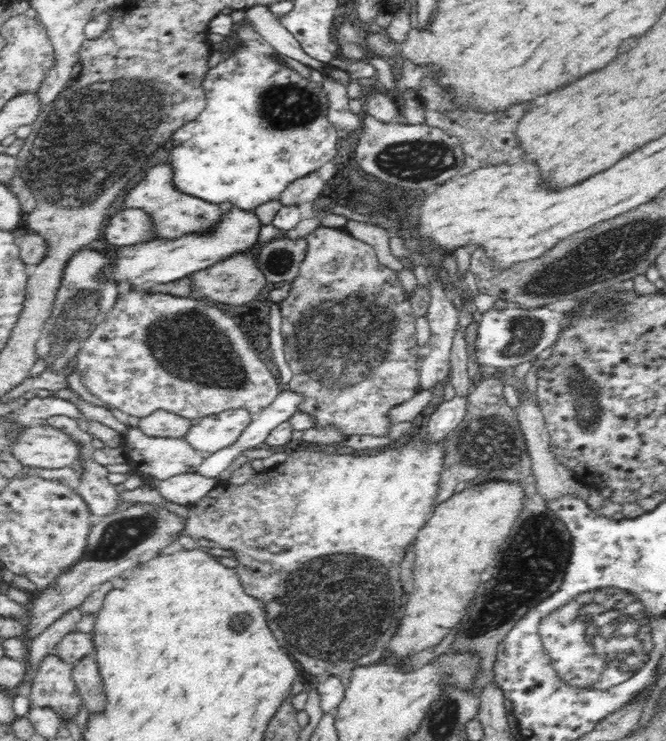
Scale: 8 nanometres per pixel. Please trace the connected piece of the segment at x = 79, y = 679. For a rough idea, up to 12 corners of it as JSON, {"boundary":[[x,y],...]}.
{"boundary":[[93,655],[74,664],[71,676],[90,714],[106,704],[102,676]]}

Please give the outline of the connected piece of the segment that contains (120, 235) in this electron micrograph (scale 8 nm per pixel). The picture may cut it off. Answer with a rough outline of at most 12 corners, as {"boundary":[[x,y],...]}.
{"boundary":[[124,208],[103,238],[118,247],[155,238],[151,216]]}

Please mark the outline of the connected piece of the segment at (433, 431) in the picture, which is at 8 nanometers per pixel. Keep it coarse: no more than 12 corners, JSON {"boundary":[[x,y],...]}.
{"boundary":[[468,398],[440,404],[421,422],[427,442],[445,440],[462,422]]}

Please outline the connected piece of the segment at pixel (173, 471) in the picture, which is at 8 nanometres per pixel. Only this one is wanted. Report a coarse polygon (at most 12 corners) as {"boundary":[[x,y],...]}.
{"boundary":[[129,427],[122,449],[132,475],[167,480],[196,472],[204,454],[184,438]]}

